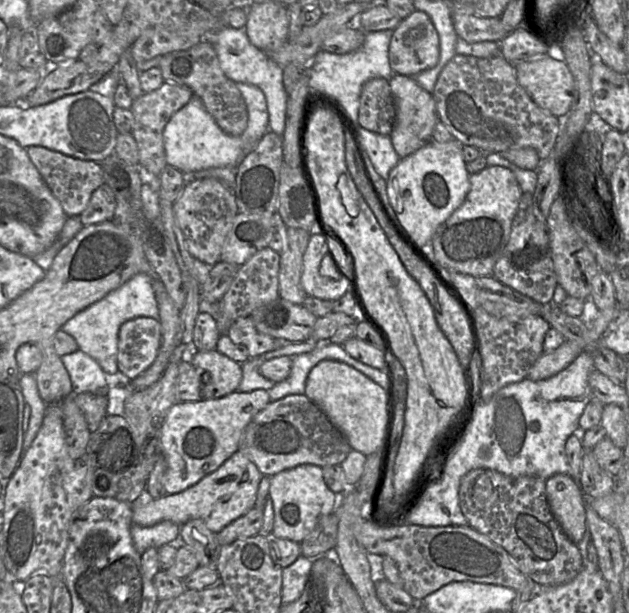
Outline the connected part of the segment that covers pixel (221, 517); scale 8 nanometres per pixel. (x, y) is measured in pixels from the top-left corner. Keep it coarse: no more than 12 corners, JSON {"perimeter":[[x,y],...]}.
{"perimeter":[[237,451],[186,490],[132,504],[132,522],[219,533],[254,508],[262,477]]}

